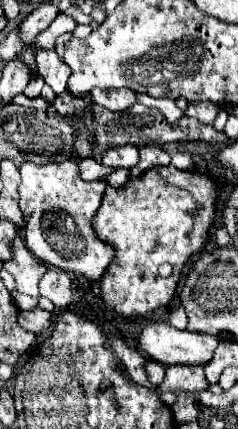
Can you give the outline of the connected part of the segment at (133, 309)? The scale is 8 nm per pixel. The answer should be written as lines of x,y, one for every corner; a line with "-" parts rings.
174,164
146,170
144,178
126,182
122,188
106,186
102,206
92,220
100,240
116,250
116,270
106,270
100,278
100,296
106,308
122,316
144,316
166,306
174,298
182,266
204,246
214,210
214,180
178,170

